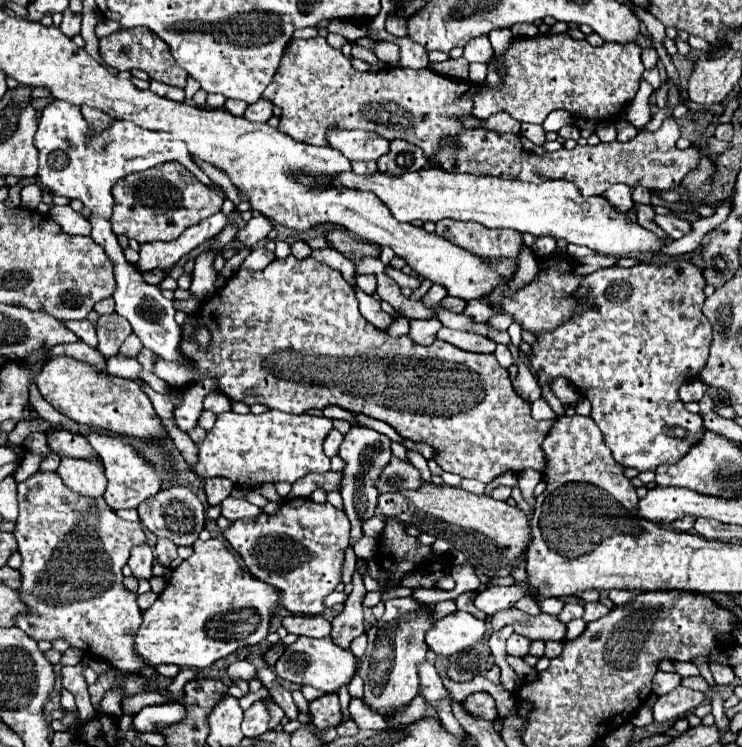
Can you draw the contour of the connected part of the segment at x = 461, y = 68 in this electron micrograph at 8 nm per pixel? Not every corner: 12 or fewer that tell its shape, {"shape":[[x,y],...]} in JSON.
{"shape":[[464,58],[430,64],[430,70],[466,80],[468,62]]}

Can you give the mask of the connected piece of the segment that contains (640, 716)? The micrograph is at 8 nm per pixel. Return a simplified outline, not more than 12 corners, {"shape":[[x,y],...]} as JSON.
{"shape":[[642,704],[631,719],[636,727],[653,722],[653,713]]}

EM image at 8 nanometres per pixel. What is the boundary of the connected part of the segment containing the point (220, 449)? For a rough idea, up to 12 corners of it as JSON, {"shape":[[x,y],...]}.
{"shape":[[224,412],[196,474],[238,486],[326,474],[330,418]]}

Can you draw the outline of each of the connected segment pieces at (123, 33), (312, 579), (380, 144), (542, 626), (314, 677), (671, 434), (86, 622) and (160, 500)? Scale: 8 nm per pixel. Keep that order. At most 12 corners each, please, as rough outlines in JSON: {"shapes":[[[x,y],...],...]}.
{"shapes":[[[146,28],[100,40],[118,70],[140,68],[152,80],[186,86],[166,42]],[[310,498],[224,532],[282,608],[316,616],[350,522]],[[330,126],[326,140],[350,162],[376,162],[388,140]],[[518,608],[492,616],[528,640],[564,640],[566,624],[550,614],[530,616]],[[298,636],[274,666],[282,680],[336,692],[358,658],[326,638]],[[688,262],[602,268],[536,336],[618,464],[654,472],[708,432],[678,396],[712,326]],[[56,472],[18,484],[22,554],[14,618],[120,670],[138,594],[124,586],[144,542],[104,498]],[[184,486],[138,506],[142,524],[176,546],[192,546],[204,506]]]}

